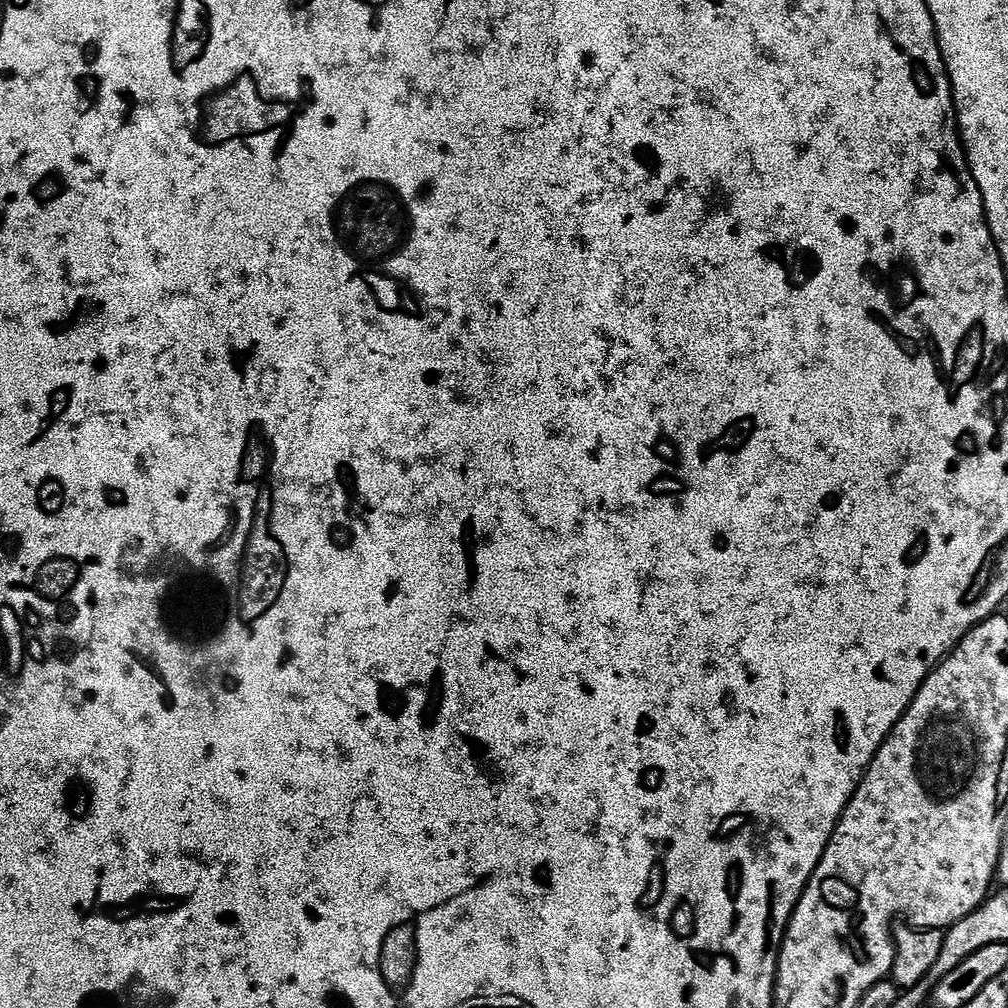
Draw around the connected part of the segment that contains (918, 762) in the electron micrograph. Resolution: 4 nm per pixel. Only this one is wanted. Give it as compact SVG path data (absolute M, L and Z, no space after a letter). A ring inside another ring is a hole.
M962 710L930 717L928 725L920 731L914 766L920 788L924 788L924 793L933 802L960 800L960 796L964 796L964 792L976 784L976 772L980 772L980 767L984 765L984 752L980 752L981 742L980 732L976 732L976 727L966 722Z

